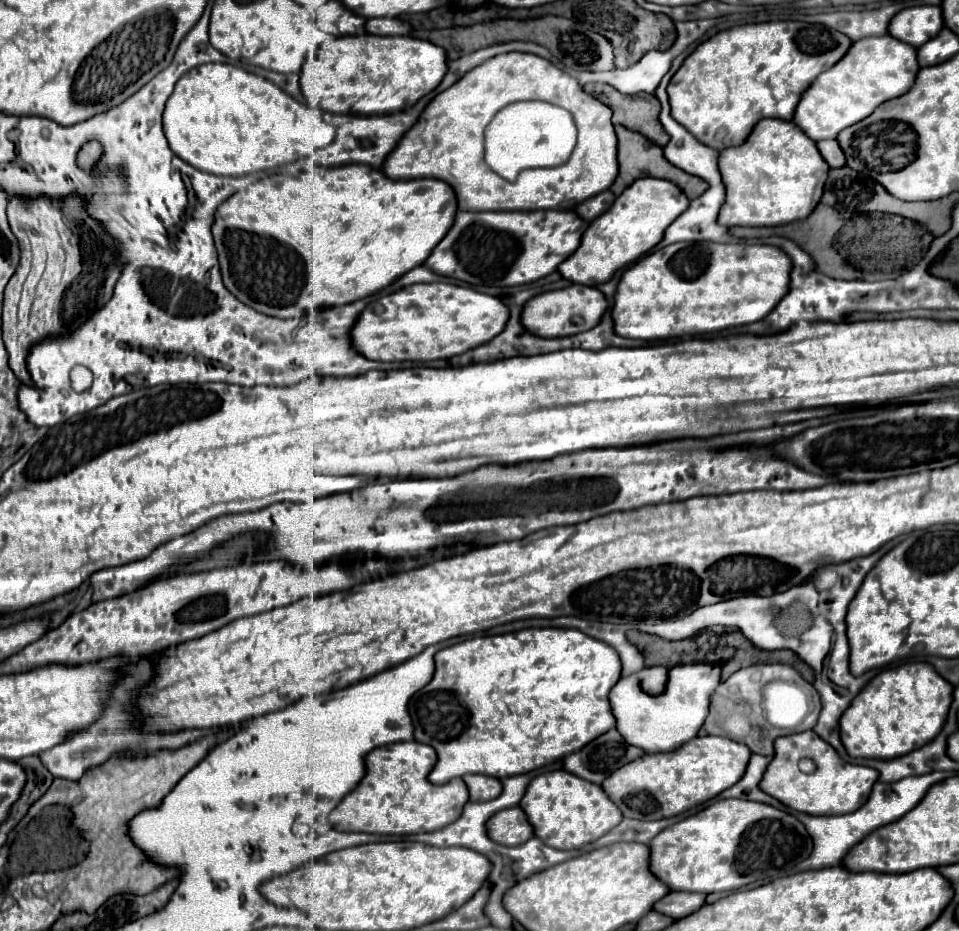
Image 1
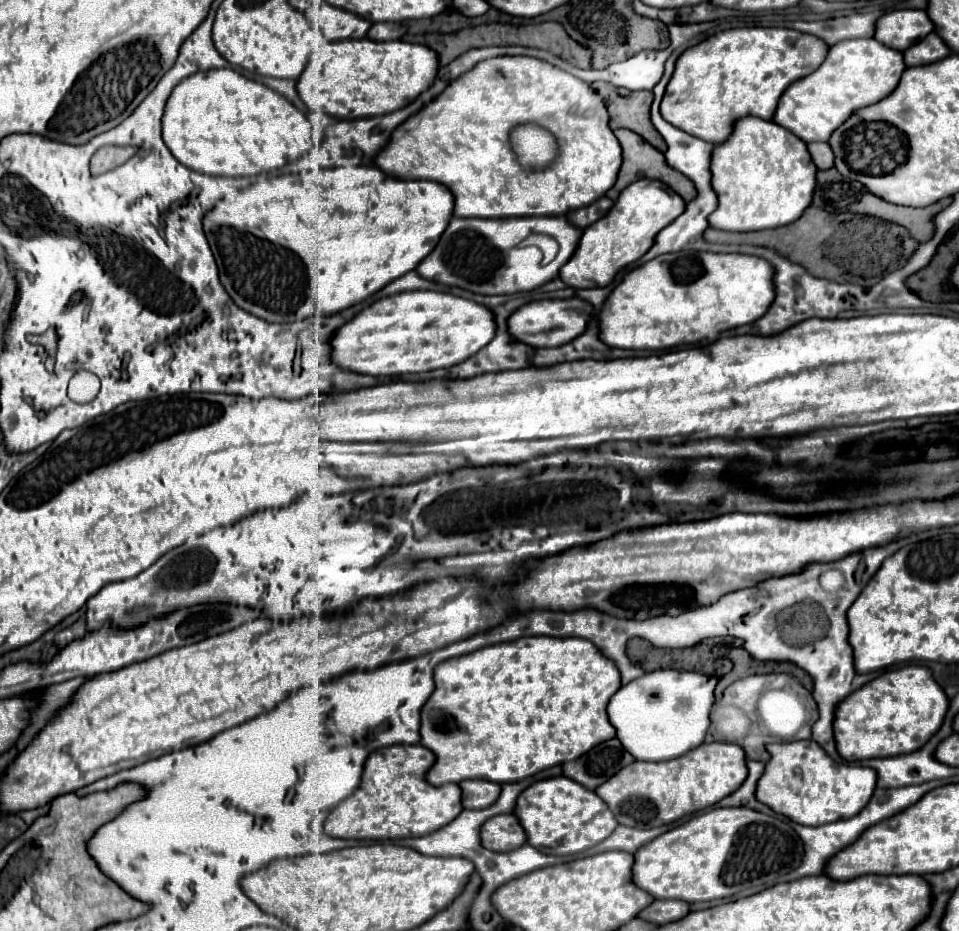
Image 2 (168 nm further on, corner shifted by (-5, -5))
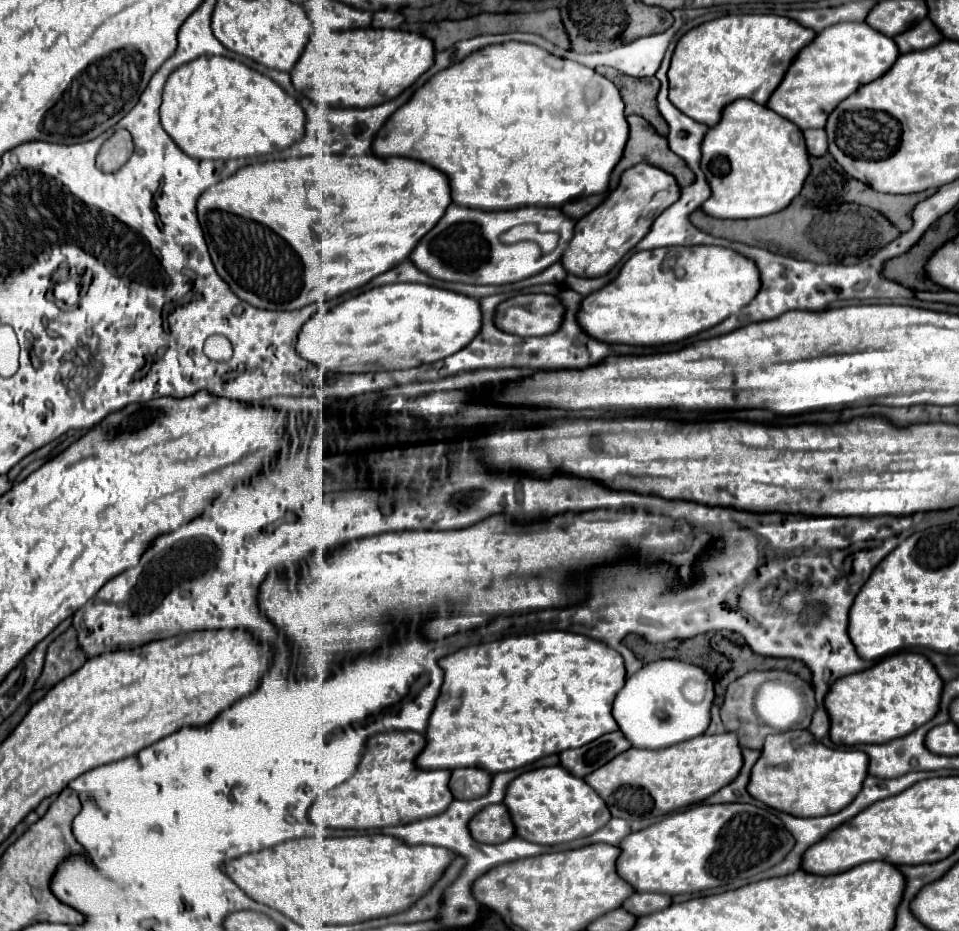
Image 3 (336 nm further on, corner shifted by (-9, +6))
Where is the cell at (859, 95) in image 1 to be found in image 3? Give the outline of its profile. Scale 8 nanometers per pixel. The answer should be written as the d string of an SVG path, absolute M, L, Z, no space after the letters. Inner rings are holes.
M836 23L818 33L814 43L800 51L778 89L772 93L768 107L796 123L802 131L824 129L830 111L834 111L842 99L850 97L858 87L882 77L892 69L898 57L896 41L874 31L868 23Z

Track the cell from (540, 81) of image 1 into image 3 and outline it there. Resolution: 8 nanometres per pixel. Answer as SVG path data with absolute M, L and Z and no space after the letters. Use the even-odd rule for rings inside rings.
M508 41L488 45L436 73L386 121L378 135L372 143L374 155L410 157L430 163L450 177L454 203L500 211L528 205L562 207L568 201L608 191L610 173L628 141L628 123L624 103L612 81L542 47ZM598 133L602 135L600 141L596 139Z

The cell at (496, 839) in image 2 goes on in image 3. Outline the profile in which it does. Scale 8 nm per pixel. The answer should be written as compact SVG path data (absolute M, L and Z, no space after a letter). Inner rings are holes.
M504 803L488 805L470 821L470 833L478 843L504 843L514 837L514 823Z

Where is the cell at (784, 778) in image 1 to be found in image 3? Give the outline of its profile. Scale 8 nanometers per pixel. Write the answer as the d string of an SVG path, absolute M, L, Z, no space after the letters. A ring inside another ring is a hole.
M786 731L768 735L762 755L752 769L748 793L790 815L830 815L830 811L842 811L862 785L852 785L866 779L866 753L852 749L832 749L818 741L806 741L804 731Z

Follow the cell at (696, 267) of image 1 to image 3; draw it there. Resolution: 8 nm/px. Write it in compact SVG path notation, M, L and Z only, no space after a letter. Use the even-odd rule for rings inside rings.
M690 245L690 247L664 247L664 249L652 249L652 251L638 251L634 253L620 269L622 273L618 273L618 277L604 285L600 291L584 297L580 313L578 313L578 321L582 325L582 329L586 333L590 333L592 337L596 337L598 341L604 343L626 343L626 345L664 345L664 343L676 343L688 337L698 335L700 331L706 331L718 323L722 323L726 317L738 313L742 307L746 307L746 303L750 303L754 299L754 295L758 295L758 287L762 287L760 275L758 275L758 267L754 267L754 261L734 249L728 247L720 247L720 245Z

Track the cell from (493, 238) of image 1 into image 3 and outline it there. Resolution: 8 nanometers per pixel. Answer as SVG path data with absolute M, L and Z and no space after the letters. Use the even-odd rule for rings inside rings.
M452 203L446 209L446 215L438 221L438 225L424 235L424 239L418 243L418 247L410 253L412 263L442 281L458 281L458 283L472 283L472 285L504 285L504 283L516 283L522 279L528 279L532 275L538 275L546 267L540 263L540 247L532 241L506 245L500 241L500 235L514 225L522 223L534 223L540 231L558 231L560 243L558 249L550 253L550 265L560 261L562 253L566 251L568 243L574 237L574 225L576 221L566 217L560 209L546 209L546 207L522 207L512 211L482 211L482 209L470 209Z

